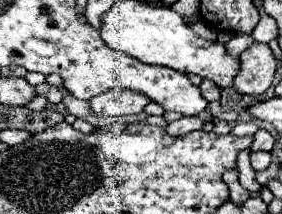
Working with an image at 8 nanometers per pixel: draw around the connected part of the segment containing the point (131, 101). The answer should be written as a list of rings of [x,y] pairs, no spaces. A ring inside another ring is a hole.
[[[115,88],[91,98],[89,104],[91,112],[97,116],[133,116],[143,112],[143,108],[149,104],[149,98],[133,90]]]

